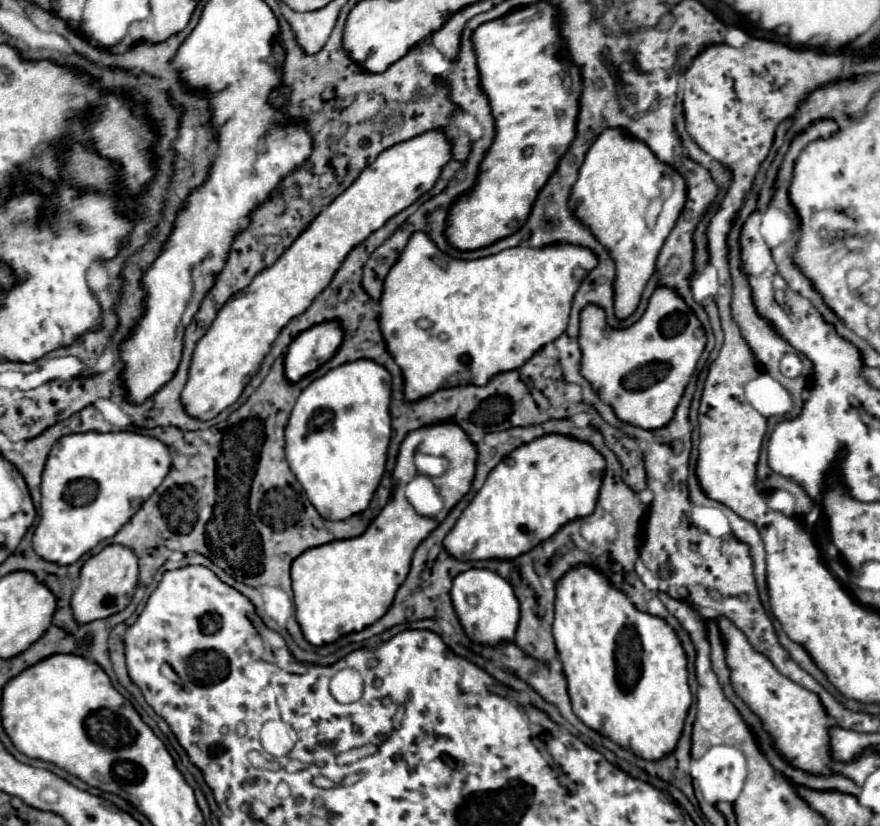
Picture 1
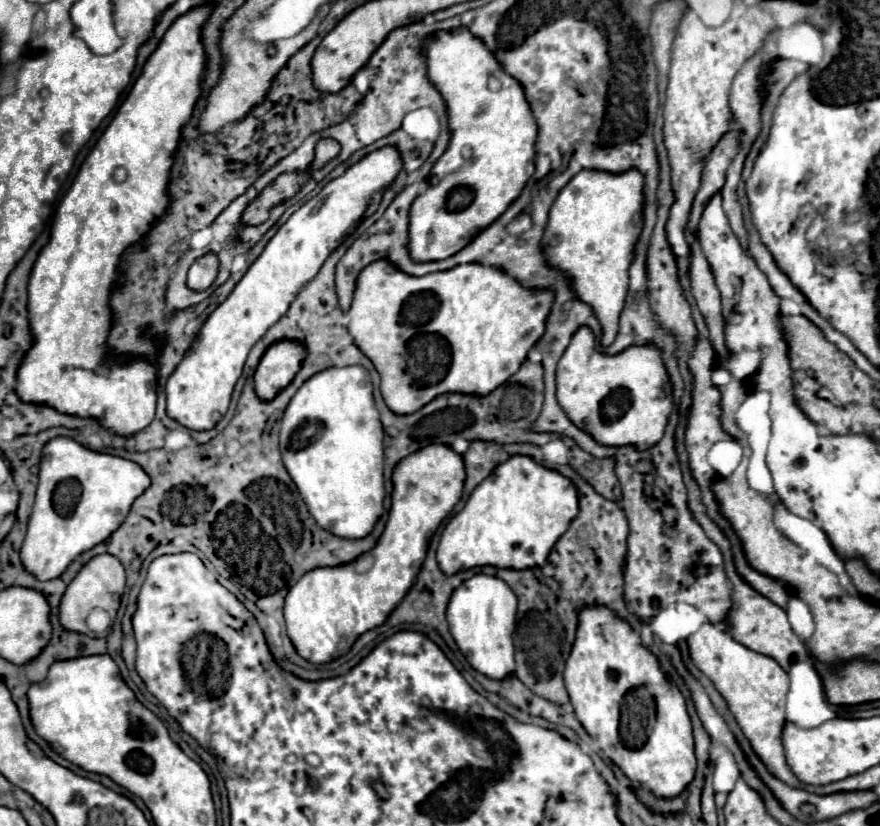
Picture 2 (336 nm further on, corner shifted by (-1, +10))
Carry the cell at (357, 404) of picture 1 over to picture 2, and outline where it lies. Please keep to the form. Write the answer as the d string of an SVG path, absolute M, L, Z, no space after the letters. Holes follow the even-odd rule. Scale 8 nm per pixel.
M362 366L330 368L314 374L292 396L280 428L282 462L318 526L348 540L368 536L384 512L384 428L372 396L370 374Z

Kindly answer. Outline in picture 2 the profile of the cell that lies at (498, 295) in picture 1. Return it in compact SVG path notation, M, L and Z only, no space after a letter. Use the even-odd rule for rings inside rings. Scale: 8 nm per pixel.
M376 260L362 268L348 310L348 332L354 344L362 348L362 354L376 366L380 374L380 392L394 414L414 414L440 394L458 392L486 396L502 386L514 372L518 372L528 350L542 336L546 316L554 302L552 292L534 294L508 274L482 264L462 264L420 278L394 268L396 266L388 260Z

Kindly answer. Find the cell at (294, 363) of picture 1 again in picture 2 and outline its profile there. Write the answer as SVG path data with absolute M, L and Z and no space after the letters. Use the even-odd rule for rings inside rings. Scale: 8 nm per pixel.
M284 340L272 344L262 356L254 372L254 392L260 400L274 400L300 370L304 360L304 346L300 342Z

